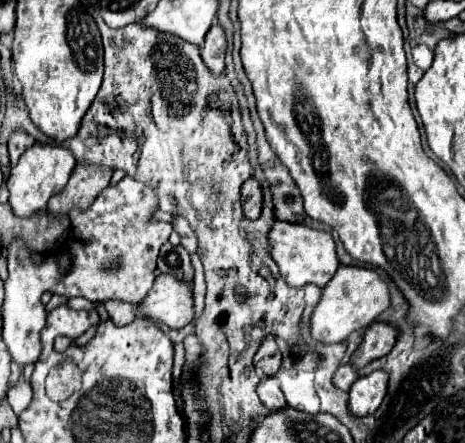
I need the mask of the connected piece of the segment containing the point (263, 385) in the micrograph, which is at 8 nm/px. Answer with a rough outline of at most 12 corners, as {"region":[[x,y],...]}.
{"region":[[264,378],[256,392],[268,410],[286,406],[278,378]]}

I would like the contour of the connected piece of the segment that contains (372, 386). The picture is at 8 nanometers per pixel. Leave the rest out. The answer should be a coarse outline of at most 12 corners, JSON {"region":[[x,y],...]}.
{"region":[[388,374],[358,378],[348,392],[348,412],[370,416],[386,396]]}

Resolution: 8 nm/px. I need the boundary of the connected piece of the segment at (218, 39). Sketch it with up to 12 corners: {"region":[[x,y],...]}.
{"region":[[214,24],[200,50],[206,68],[224,70],[226,36]]}

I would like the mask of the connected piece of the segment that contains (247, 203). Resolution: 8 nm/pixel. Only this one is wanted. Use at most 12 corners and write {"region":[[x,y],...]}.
{"region":[[256,178],[242,184],[242,214],[254,220],[262,210]]}

